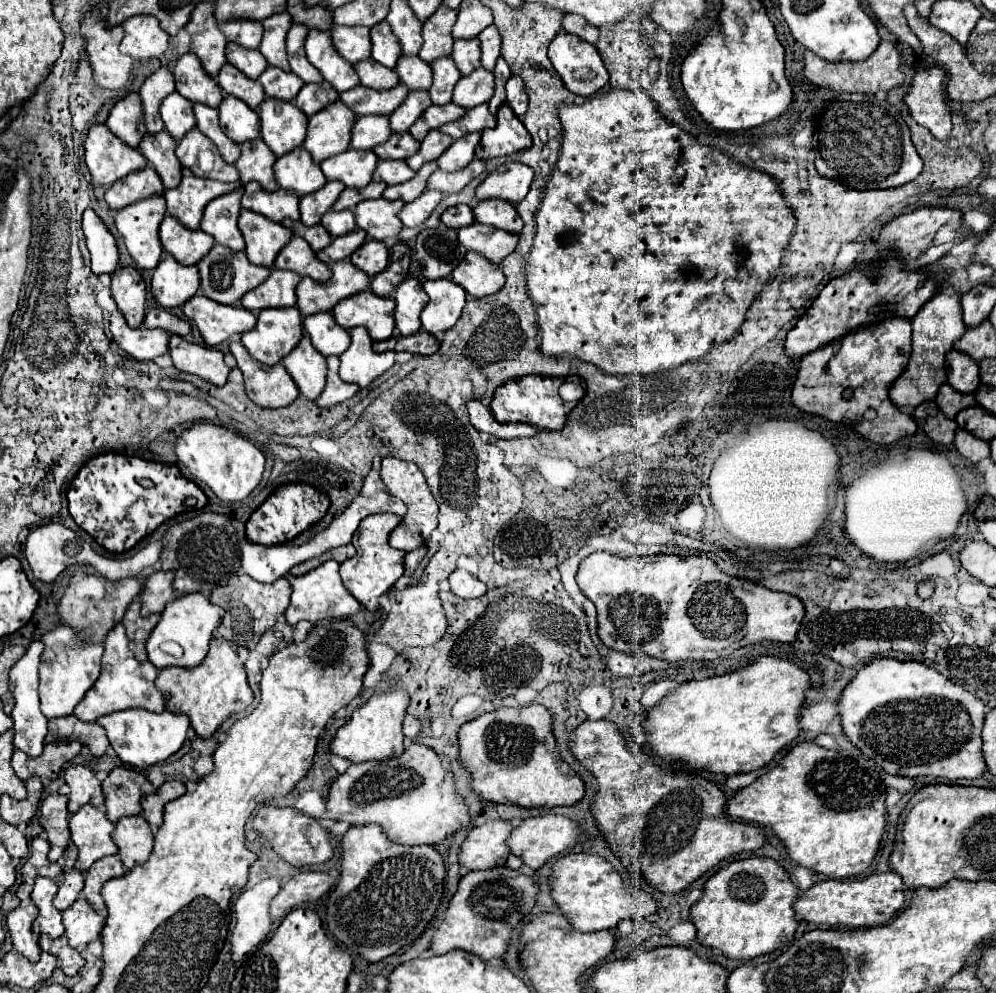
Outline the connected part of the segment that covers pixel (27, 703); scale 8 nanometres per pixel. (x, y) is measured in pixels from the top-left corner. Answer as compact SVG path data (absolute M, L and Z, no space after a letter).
M32 641L32 645L28 647L28 651L22 655L22 659L10 669L10 691L16 699L16 707L12 711L12 719L14 719L14 745L24 751L30 757L38 757L44 749L44 737L48 733L48 719L42 715L40 711L40 699L38 699L38 683L40 683L40 675L38 675L38 667L40 667L40 655L44 651L42 641Z

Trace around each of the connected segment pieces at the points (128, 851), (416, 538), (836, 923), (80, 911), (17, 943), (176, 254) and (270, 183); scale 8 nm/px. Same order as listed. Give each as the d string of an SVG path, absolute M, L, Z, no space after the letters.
M124 817L116 823L114 841L126 869L146 863L152 853L152 831L144 817Z
M384 457L380 475L382 475L382 481L388 487L388 491L392 495L400 497L408 505L408 513L404 515L402 523L390 535L390 545L394 545L394 549L400 549L400 551L414 551L414 549L422 547L424 541L430 537L430 533L438 525L438 521L436 521L438 503L436 503L434 495L430 493L422 471L414 463L408 463L408 461L402 461L396 457Z
M894 871L888 873L874 873L864 879L824 879L804 891L796 905L796 913L806 919L808 923L816 925L830 925L830 927L844 927L844 929L860 929L860 927L874 927L890 923L896 913L904 909L904 883L902 877Z
M84 897L76 899L74 905L62 913L62 917L66 927L66 937L72 947L84 947L90 941L100 939L106 923L106 917L94 911Z
M24 905L18 909L12 909L6 915L6 927L12 937L14 949L24 955L28 961L38 961L40 959L40 947L32 937L32 923L38 917L36 905Z
M164 217L160 223L162 247L182 265L196 265L214 245L214 239L204 231L190 231L174 217Z
M254 139L254 141L246 141L240 145L242 153L238 157L238 161L234 163L234 167L240 171L240 181L248 183L248 181L256 181L262 185L264 191L276 191L276 179L274 179L274 163L276 163L276 155L266 147L266 143L262 143L262 139Z

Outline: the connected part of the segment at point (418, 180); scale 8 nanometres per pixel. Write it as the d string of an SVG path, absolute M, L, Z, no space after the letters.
M436 161L426 163L426 165L416 173L414 179L406 181L406 183L400 183L400 185L392 185L392 187L388 187L388 189L384 191L382 197L388 199L388 201L396 201L396 199L402 199L404 203L414 201L416 197L420 197L420 195L424 193L424 189L426 189L426 181L428 181L428 177L430 177L436 169L438 169Z

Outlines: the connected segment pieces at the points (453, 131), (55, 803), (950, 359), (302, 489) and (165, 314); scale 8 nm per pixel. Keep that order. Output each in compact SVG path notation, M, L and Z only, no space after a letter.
M482 105L482 107L468 109L462 119L458 119L454 123L448 123L448 125L442 125L440 131L450 135L452 139L462 139L468 133L484 131L484 129L494 129L494 127L496 127L496 117L490 115L488 105Z
M48 795L40 805L40 825L48 833L50 861L58 861L70 843L66 803L68 803L68 797L64 795Z
M948 351L946 355L946 373L948 373L948 383L962 393L974 393L976 387L980 385L980 375L978 375L978 363L972 357L966 357L962 351Z
M282 485L278 487L248 519L246 523L246 539L250 543L258 545L282 545L292 541L298 533L306 531L310 525L320 521L326 515L326 507L330 501L320 491L314 491L314 487L306 485Z
M156 307L156 309L150 309L146 313L146 319L144 319L144 325L150 327L150 329L164 329L172 335L188 335L190 333L190 323L188 321L182 321L178 319L176 315L172 315L170 311L166 311L164 307Z

